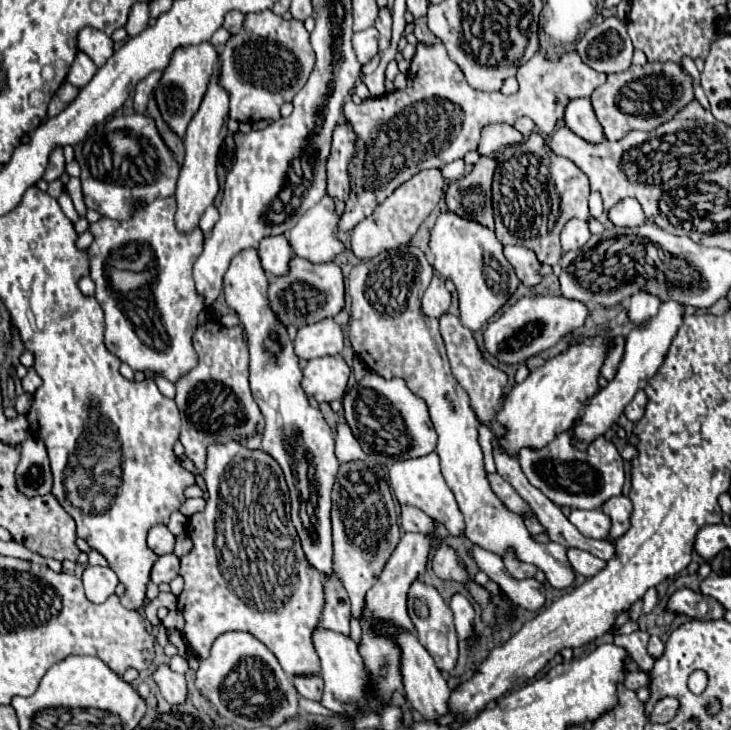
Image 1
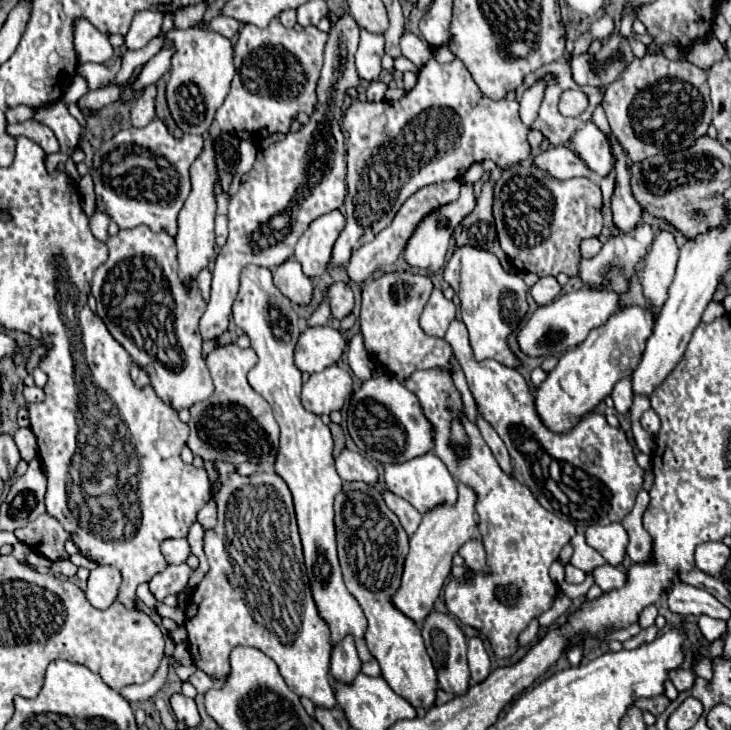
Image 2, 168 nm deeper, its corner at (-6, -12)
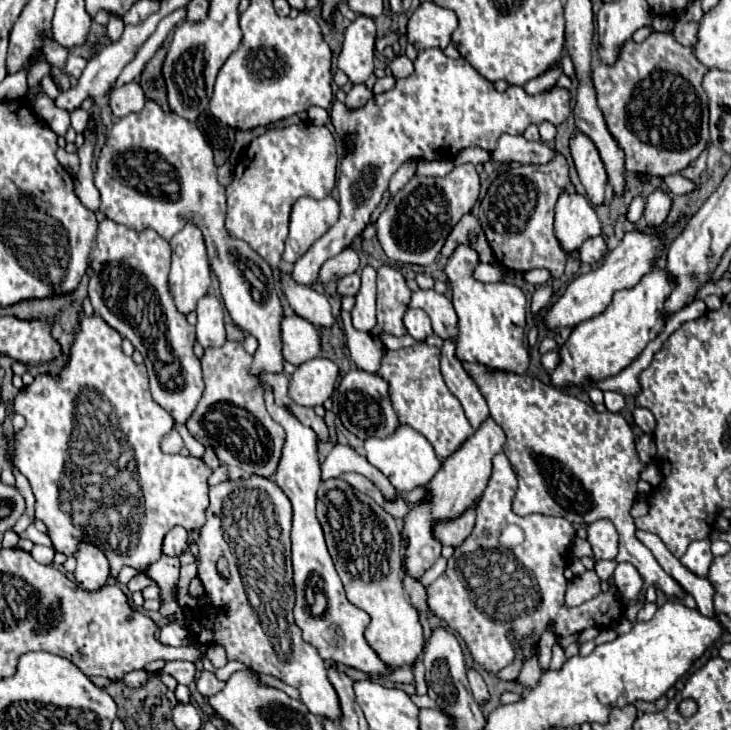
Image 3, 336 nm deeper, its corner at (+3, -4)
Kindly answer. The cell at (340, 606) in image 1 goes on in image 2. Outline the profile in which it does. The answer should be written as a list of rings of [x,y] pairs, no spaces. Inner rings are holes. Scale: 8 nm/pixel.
[[[345,636],[341,642],[333,644],[331,650],[331,674],[335,680],[349,682],[361,672],[361,660],[357,656],[357,646],[353,636]]]

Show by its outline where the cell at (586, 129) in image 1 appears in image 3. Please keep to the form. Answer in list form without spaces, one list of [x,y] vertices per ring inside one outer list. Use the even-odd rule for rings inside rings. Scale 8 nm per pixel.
[[[578,134],[570,140],[570,150],[580,182],[586,188],[592,206],[602,206],[602,202],[606,200],[604,186],[608,184],[608,176],[600,160],[600,154],[596,152],[596,146],[592,144],[592,140],[588,140],[588,136]]]

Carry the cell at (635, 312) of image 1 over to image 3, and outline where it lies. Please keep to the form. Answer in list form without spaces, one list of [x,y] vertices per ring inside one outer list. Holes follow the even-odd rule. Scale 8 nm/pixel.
[[[656,188],[646,200],[646,210],[644,210],[646,224],[652,228],[662,226],[670,212],[670,204],[672,204],[672,198],[662,188]]]

